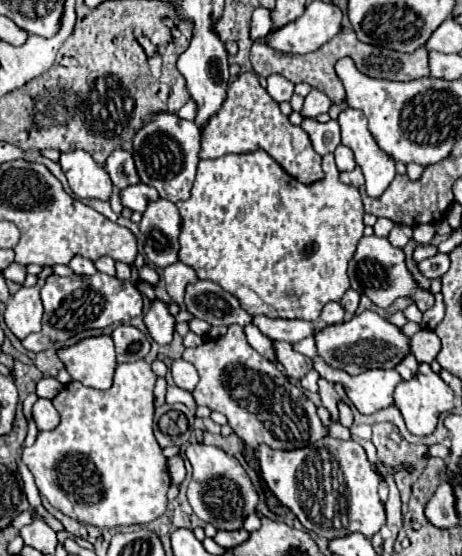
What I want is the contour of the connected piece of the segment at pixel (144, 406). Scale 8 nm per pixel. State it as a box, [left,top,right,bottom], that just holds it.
[21,360,169,526]

